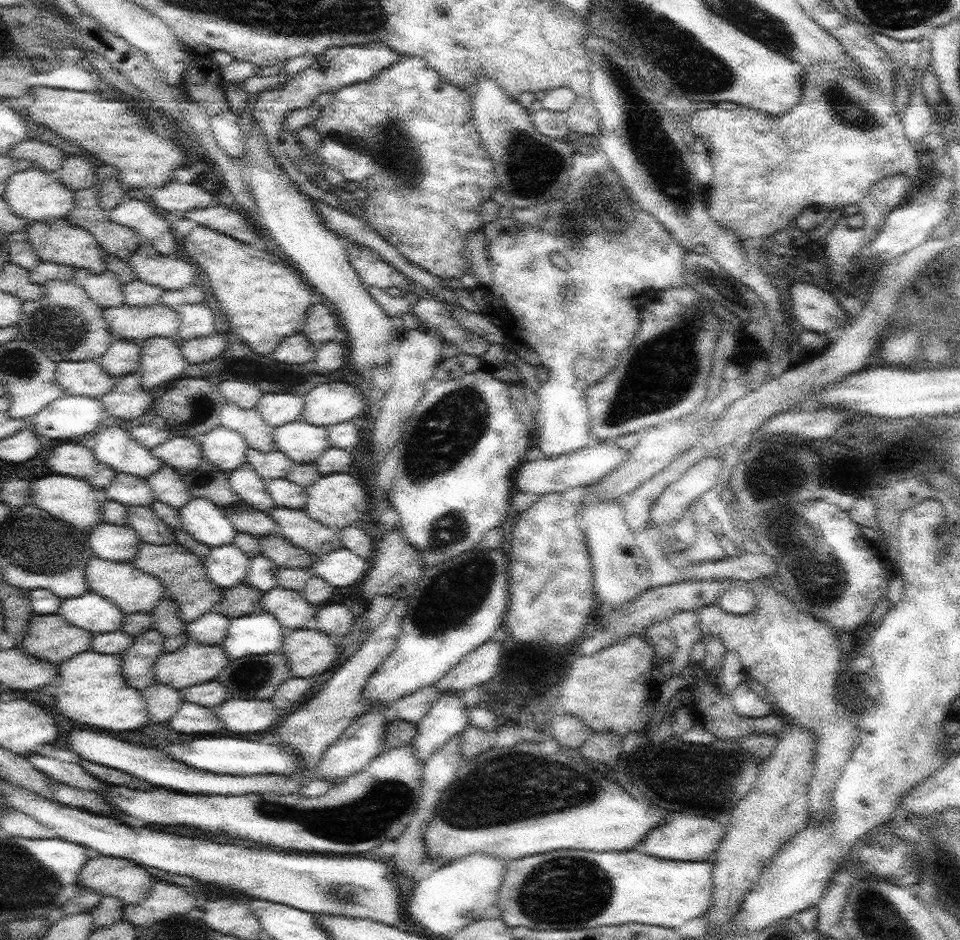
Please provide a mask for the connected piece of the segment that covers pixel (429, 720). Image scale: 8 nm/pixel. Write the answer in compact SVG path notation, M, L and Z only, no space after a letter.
M445 692L437 698L431 712L417 724L417 736L411 742L419 758L427 762L451 736L465 732L469 726L465 708L463 692Z

